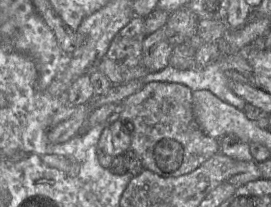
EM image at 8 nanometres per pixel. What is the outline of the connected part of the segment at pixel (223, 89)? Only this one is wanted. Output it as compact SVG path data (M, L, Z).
M213 63L205 68L194 67L189 70L177 70L171 66L149 73L141 79L148 84L150 82L179 83L189 87L193 92L198 90L209 90L222 101L244 111L247 103L237 96L229 87L230 79L219 67Z

